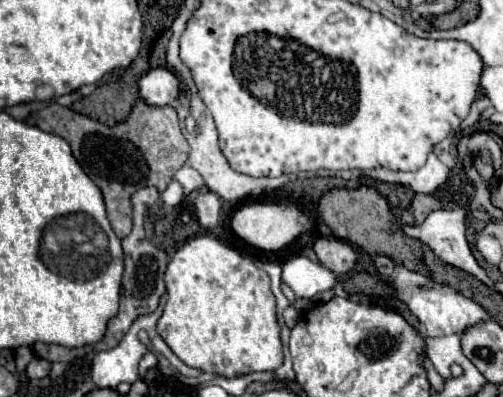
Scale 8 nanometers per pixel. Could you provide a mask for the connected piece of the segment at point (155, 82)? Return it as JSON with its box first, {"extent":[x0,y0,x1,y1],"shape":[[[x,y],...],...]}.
{"extent":[139,68,179,106],"shape":[[[155,68],[139,78],[139,96],[149,106],[171,106],[179,94],[179,80],[167,68]]]}

